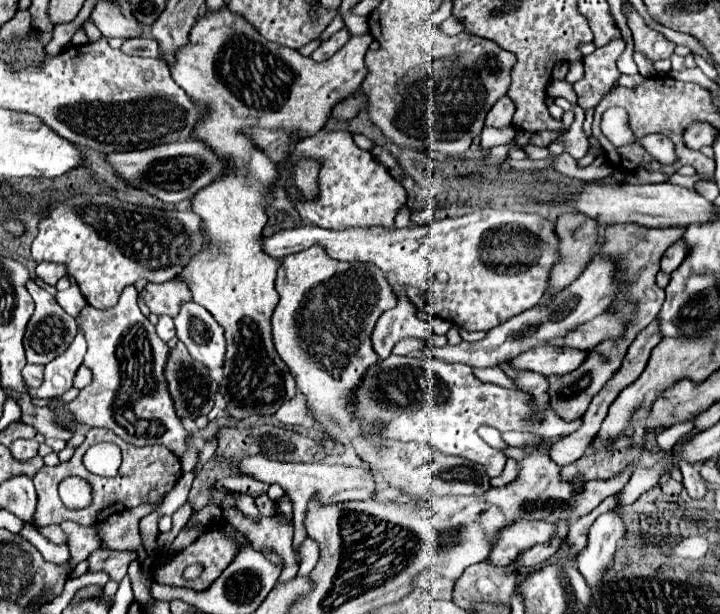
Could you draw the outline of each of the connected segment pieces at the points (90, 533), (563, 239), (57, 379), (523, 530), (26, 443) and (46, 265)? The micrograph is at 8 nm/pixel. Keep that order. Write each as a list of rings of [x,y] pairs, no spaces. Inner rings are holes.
[[[63,521],[59,526],[69,536],[67,546],[71,550],[71,564],[87,560],[87,556],[103,544],[97,526],[81,526],[72,521]]]
[[[579,212],[561,216],[557,222],[559,260],[551,268],[551,280],[545,296],[555,296],[571,284],[591,260],[591,250],[597,240],[599,224]]]
[[[79,332],[75,340],[71,342],[71,346],[45,366],[43,384],[39,388],[31,388],[29,396],[49,398],[49,396],[59,396],[65,390],[69,390],[73,386],[73,376],[77,368],[83,364],[83,356],[85,356],[85,340],[83,340],[83,334]]]
[[[515,520],[515,524],[509,524],[503,532],[499,532],[487,560],[495,566],[509,566],[521,548],[543,544],[553,536],[553,524],[543,520]]]
[[[15,440],[11,444],[11,454],[15,456],[15,460],[21,460],[21,462],[27,462],[33,456],[37,456],[37,450],[39,450],[37,440]]]
[[[43,262],[43,264],[39,264],[39,266],[37,266],[37,276],[39,276],[43,282],[47,282],[47,284],[55,286],[59,278],[67,276],[67,268],[65,268],[63,264],[51,264],[51,262]]]

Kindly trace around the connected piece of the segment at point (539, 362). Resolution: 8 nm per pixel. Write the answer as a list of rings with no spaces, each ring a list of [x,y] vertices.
[[[543,344],[543,348],[531,348],[531,352],[523,352],[523,356],[517,356],[511,364],[515,368],[527,368],[543,376],[553,376],[553,374],[559,376],[579,368],[583,360],[587,360],[587,352],[583,350]]]

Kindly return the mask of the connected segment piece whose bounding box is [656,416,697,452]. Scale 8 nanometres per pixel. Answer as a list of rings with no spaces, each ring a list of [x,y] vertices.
[[[697,416],[683,424],[676,424],[658,435],[656,441],[659,444],[659,447],[665,452],[670,451],[683,434],[692,430],[696,418]]]

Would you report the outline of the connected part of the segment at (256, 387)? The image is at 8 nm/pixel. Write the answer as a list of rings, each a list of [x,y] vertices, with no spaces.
[[[225,4],[221,10],[207,10],[205,14],[199,16],[199,20],[189,32],[189,42],[183,48],[179,48],[179,52],[175,52],[175,62],[167,64],[173,80],[181,88],[185,88],[185,92],[193,100],[199,100],[209,108],[207,116],[197,124],[195,136],[199,136],[199,140],[203,140],[219,156],[231,162],[229,176],[215,180],[211,186],[203,188],[193,198],[193,212],[201,216],[203,232],[211,242],[209,248],[197,254],[195,260],[179,274],[179,278],[183,278],[189,284],[193,300],[201,304],[205,310],[209,310],[211,316],[217,320],[217,324],[223,326],[225,330],[227,354],[223,364],[223,382],[219,390],[227,402],[229,416],[235,420],[253,414],[271,416],[283,402],[291,400],[297,394],[295,378],[291,376],[291,370],[287,368],[287,364],[283,364],[271,342],[271,314],[279,302],[279,294],[273,288],[279,260],[265,256],[265,252],[261,250],[261,230],[267,222],[265,206],[269,206],[269,202],[273,200],[273,196],[267,194],[267,190],[273,190],[277,170],[275,164],[267,160],[267,156],[261,150],[251,146],[251,140],[247,140],[247,136],[241,130],[249,126],[285,128],[287,132],[297,136],[301,136],[301,132],[305,134],[319,132],[327,122],[333,104],[353,94],[365,80],[369,70],[363,58],[371,40],[373,38],[369,34],[351,36],[349,42],[333,58],[325,62],[315,62],[313,58],[301,56],[297,50],[265,40],[259,32],[255,32],[255,28],[251,28],[251,24],[243,20],[243,16],[231,12],[229,6]]]

